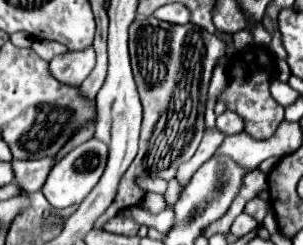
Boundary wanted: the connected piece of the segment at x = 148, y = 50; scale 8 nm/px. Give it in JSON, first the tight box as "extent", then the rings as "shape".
{"extent":[95,16,225,228],"shape":[[[137,16],[129,28],[129,52],[143,104],[139,154],[121,178],[115,202],[95,222],[95,228],[103,228],[103,224],[117,212],[133,208],[145,198],[147,192],[137,184],[139,178],[173,178],[177,168],[195,154],[205,132],[203,112],[211,72],[217,58],[225,54],[225,42],[193,24],[165,24],[153,16]]]}

